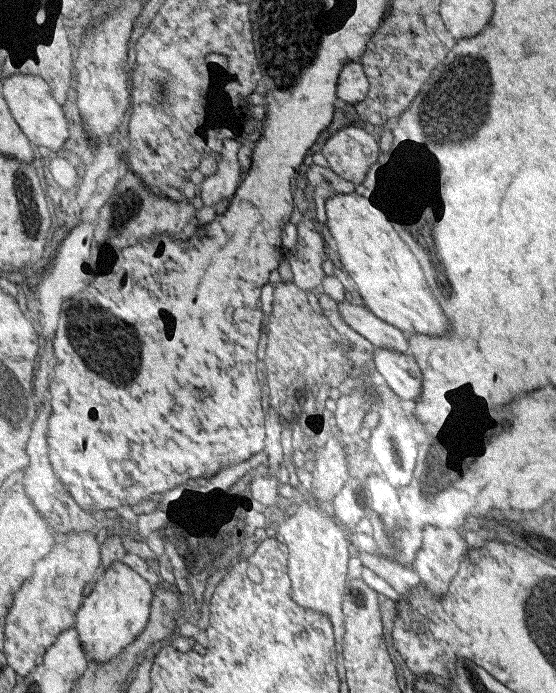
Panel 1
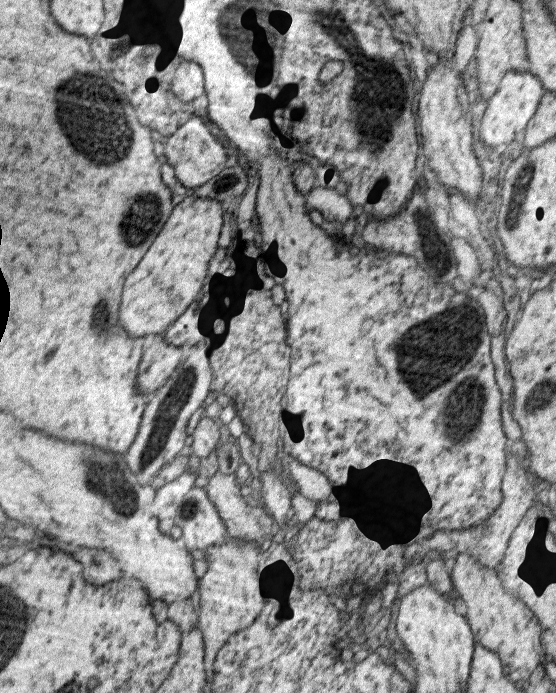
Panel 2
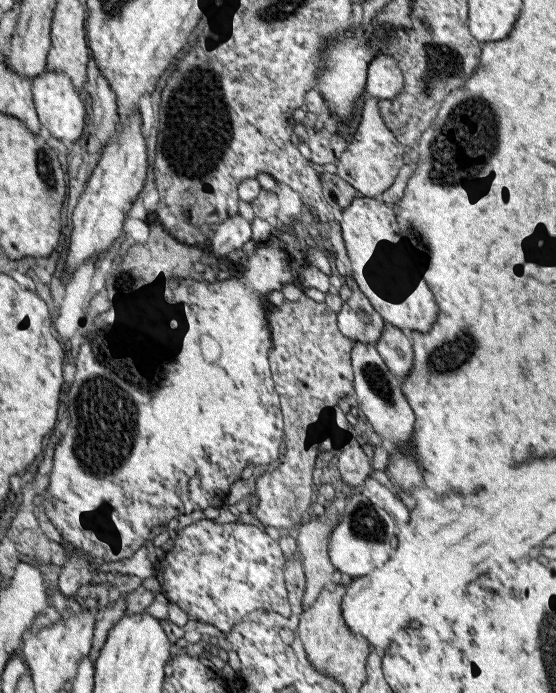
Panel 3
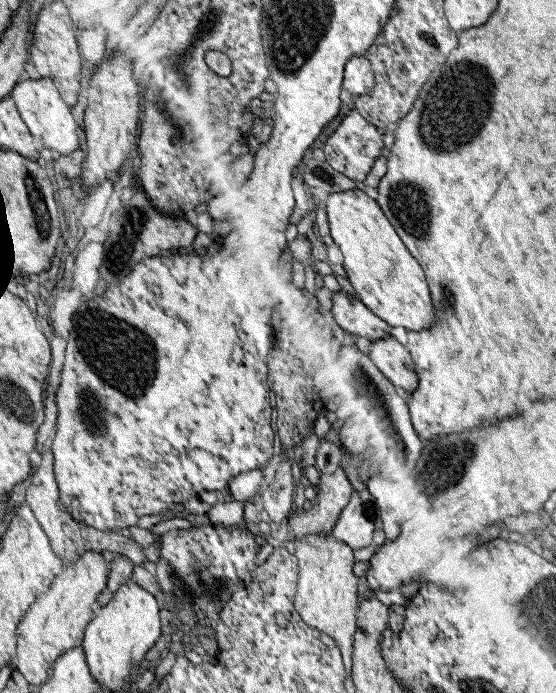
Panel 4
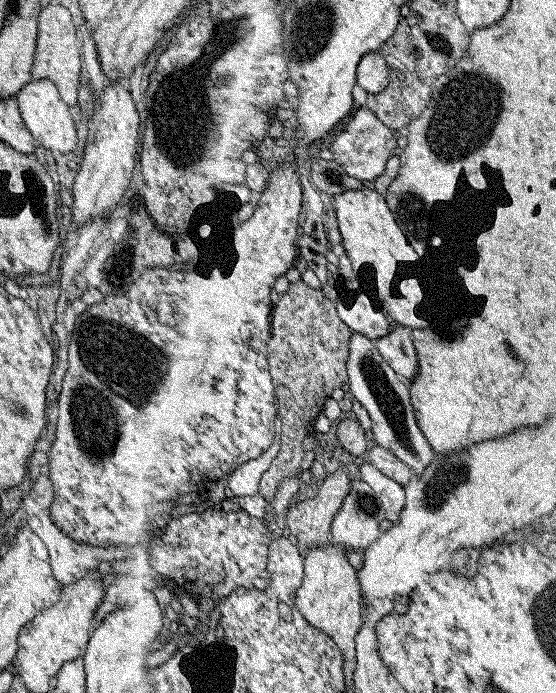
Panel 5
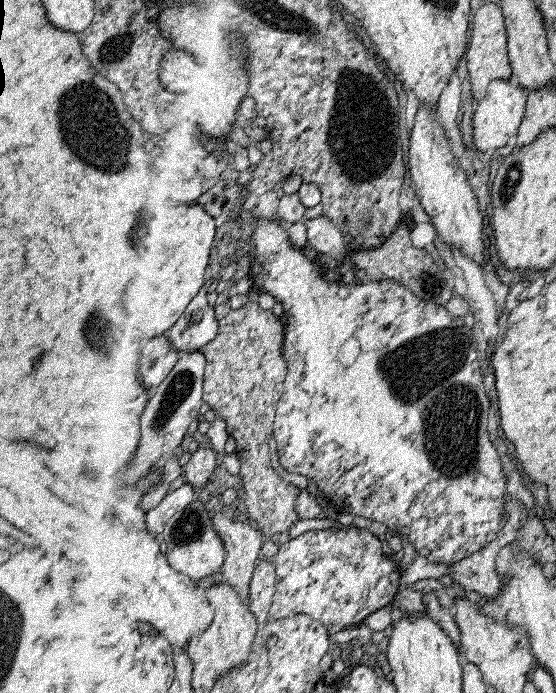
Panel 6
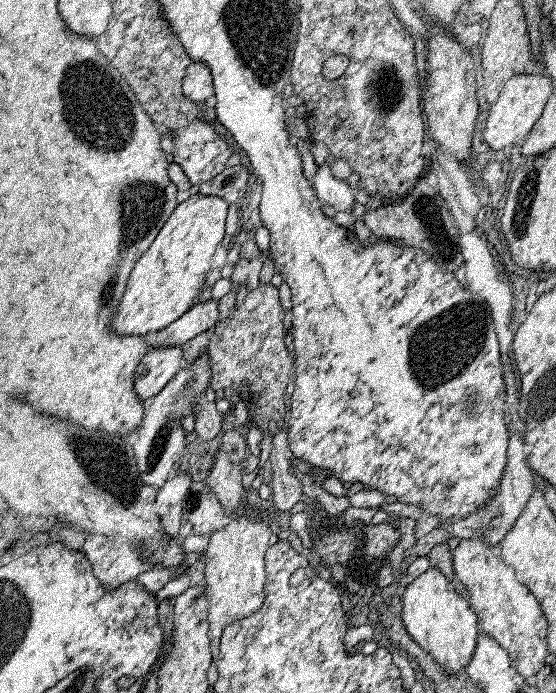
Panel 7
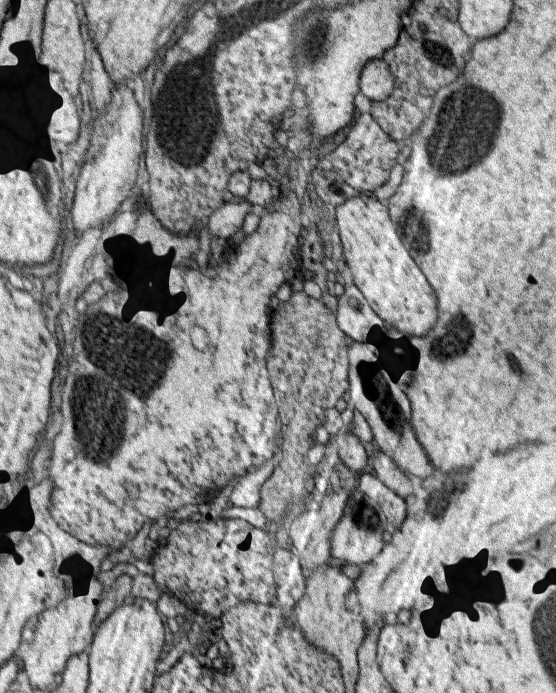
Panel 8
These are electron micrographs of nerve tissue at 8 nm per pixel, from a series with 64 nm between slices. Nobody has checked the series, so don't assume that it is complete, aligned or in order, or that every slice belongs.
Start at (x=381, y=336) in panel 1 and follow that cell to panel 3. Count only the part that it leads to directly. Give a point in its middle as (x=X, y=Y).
(x=358, y=319)

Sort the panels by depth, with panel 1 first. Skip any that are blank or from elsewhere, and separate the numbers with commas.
1, 7, 4, 2, 5, 8, 6, 3

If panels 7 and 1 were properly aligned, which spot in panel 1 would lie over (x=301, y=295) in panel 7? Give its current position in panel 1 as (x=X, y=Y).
(x=254, y=295)

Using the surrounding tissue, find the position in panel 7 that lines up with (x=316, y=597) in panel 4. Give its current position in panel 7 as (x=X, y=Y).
(x=243, y=591)

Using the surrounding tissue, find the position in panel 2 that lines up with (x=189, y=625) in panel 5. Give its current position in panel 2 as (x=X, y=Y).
(x=367, y=633)

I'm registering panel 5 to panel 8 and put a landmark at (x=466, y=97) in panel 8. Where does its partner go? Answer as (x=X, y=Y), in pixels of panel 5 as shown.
(x=467, y=89)

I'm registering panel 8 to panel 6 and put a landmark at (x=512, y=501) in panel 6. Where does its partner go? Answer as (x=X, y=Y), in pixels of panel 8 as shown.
(x=41, y=492)

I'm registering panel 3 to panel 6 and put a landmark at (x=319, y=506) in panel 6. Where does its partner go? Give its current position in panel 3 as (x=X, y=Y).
(x=234, y=497)

